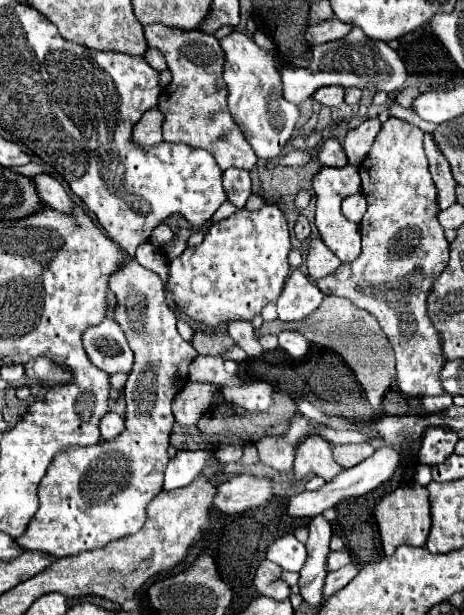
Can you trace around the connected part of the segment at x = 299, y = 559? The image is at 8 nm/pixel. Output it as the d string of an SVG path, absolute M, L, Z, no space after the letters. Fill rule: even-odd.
M285 534L277 538L267 548L267 558L289 572L299 572L301 564L305 564L305 556L307 556L305 546L293 534Z

